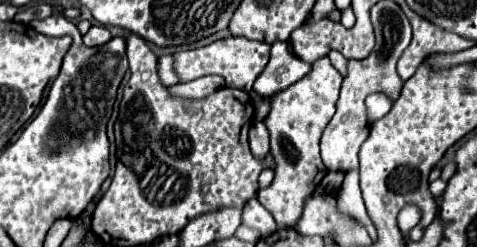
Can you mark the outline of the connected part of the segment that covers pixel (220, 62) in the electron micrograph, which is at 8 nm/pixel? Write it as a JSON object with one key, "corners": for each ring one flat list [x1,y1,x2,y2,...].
{"corners":[[229,37,229,39,215,41,201,49,175,53,173,57,175,57,175,67,177,67,181,81,193,81,203,75,219,75,225,79,227,87,251,91,255,79,263,73,265,65,269,63,269,49,271,45,265,45,265,43,257,43,257,41,249,41,241,37]]}

